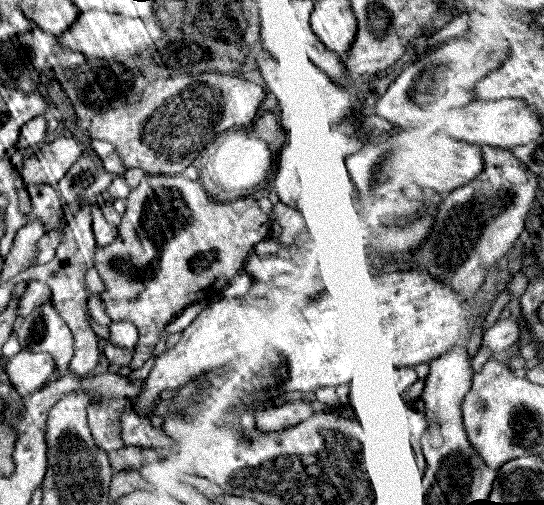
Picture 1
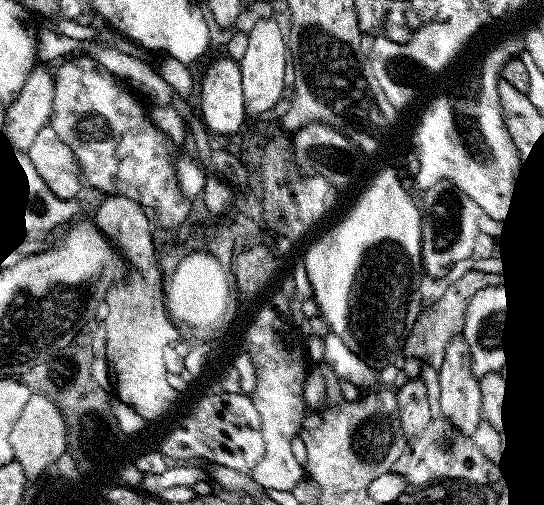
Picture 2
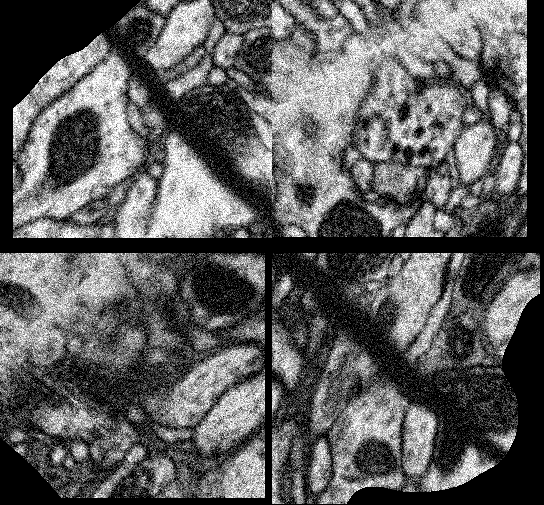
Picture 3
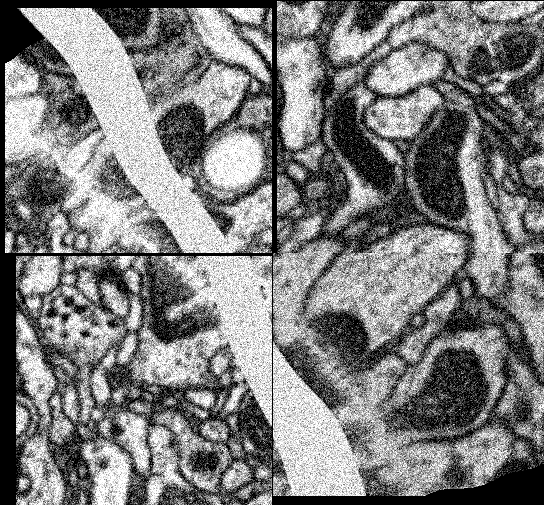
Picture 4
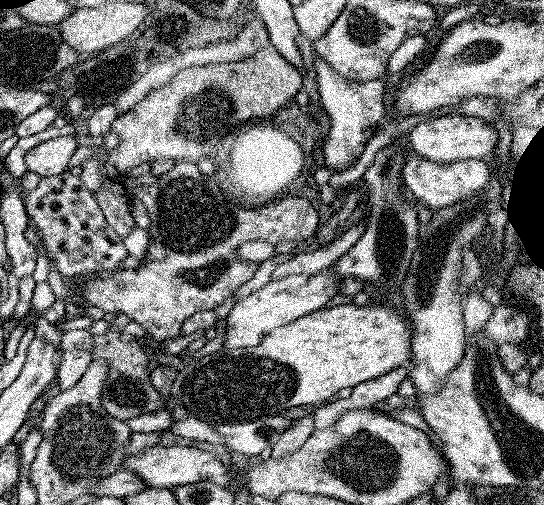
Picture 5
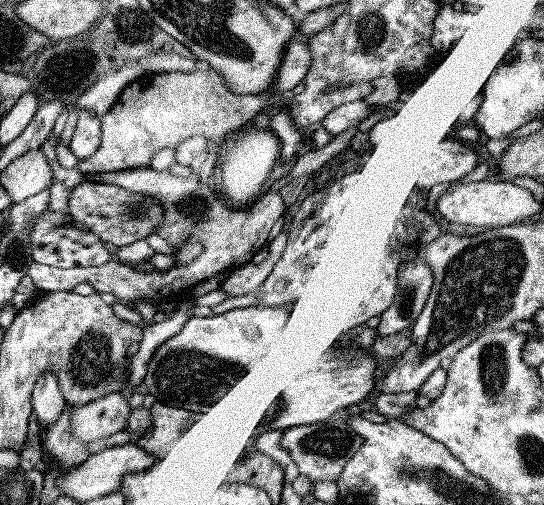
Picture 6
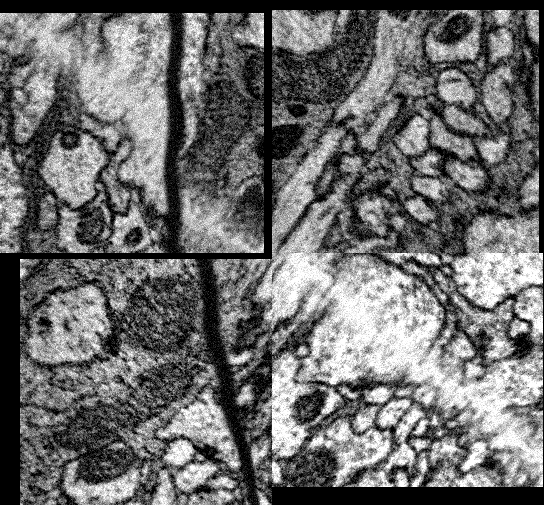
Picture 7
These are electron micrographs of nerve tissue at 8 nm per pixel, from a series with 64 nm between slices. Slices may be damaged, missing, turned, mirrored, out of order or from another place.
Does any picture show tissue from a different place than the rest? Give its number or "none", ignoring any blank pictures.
7

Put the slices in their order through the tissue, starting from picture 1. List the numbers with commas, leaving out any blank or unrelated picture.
1, 4, 5, 3, 2, 6

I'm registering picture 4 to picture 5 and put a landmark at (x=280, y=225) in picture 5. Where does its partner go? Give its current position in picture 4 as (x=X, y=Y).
(x=267, y=210)

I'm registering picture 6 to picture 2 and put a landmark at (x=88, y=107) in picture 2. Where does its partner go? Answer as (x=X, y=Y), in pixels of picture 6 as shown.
(x=389, y=18)

